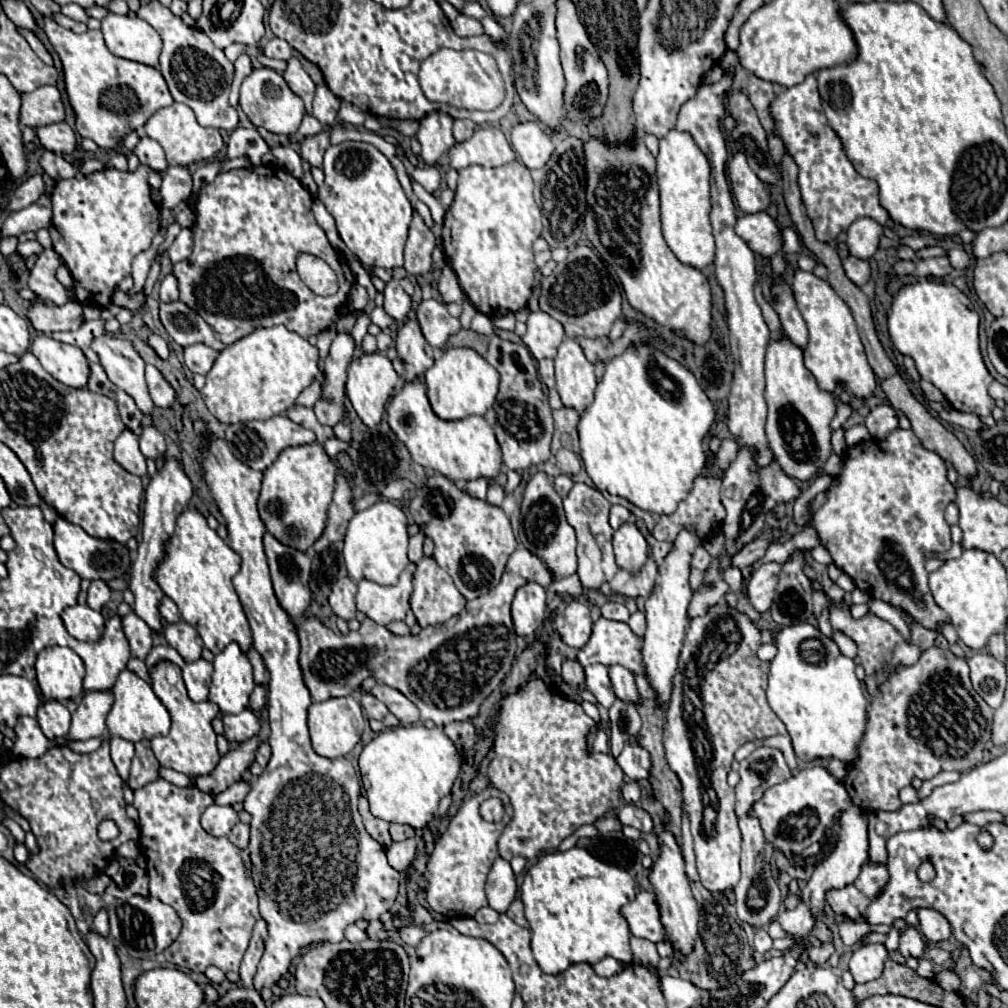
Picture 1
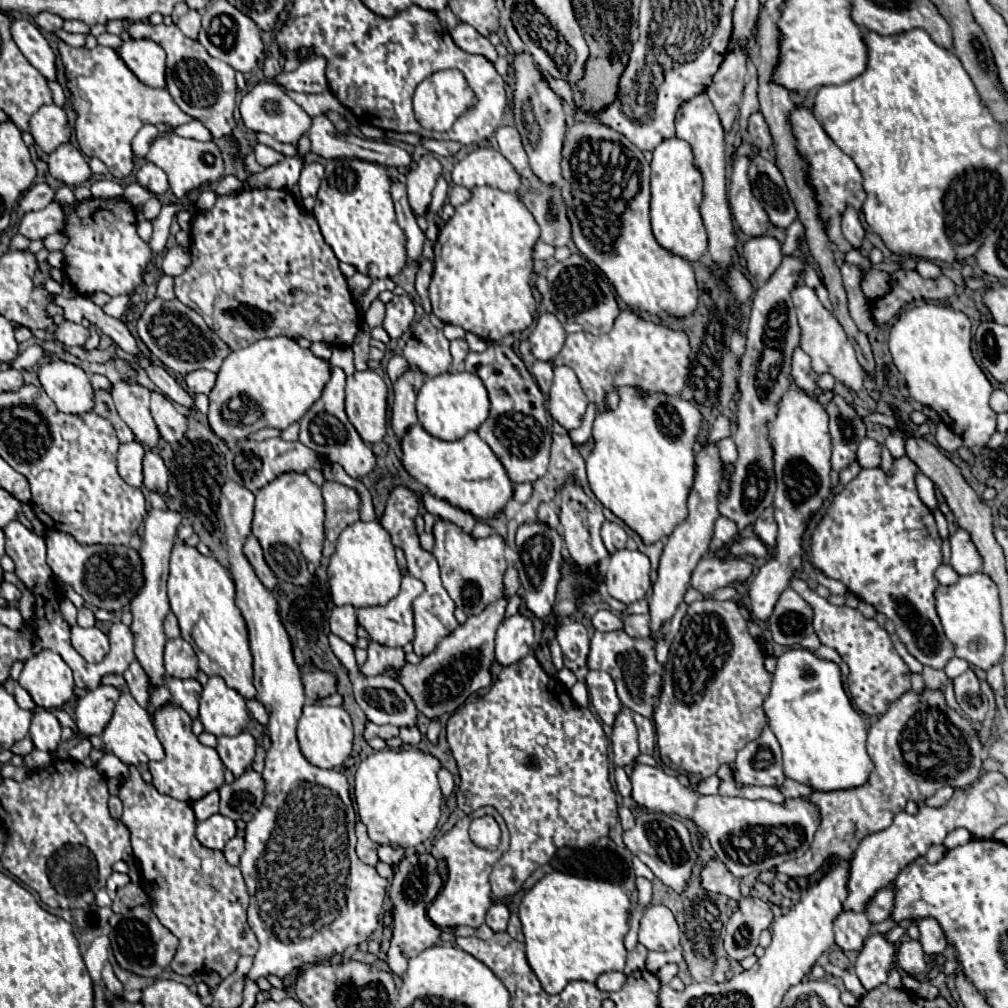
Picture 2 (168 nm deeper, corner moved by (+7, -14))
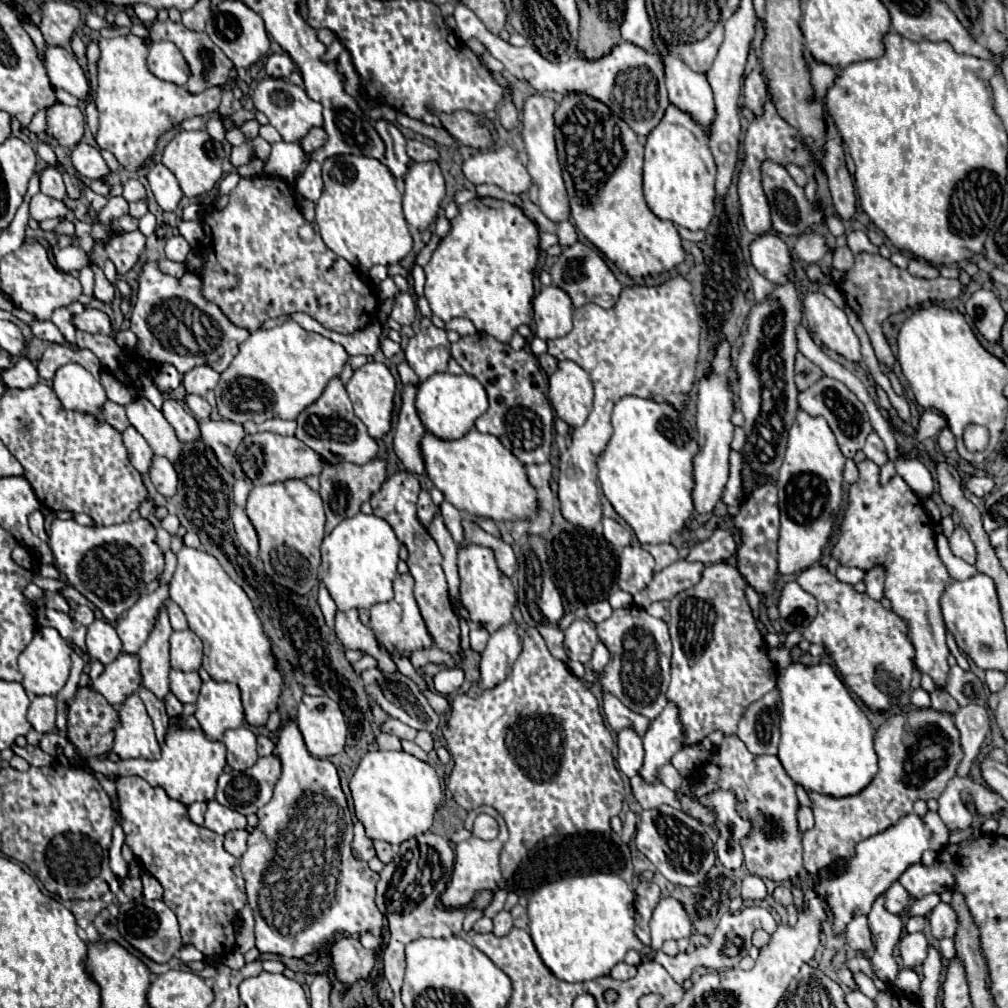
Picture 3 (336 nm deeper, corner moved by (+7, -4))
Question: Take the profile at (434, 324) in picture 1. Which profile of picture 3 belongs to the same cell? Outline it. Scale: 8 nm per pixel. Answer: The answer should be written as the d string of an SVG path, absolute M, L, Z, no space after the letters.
M422 318L420 332L408 340L404 356L420 380L426 380L436 372L446 372L450 360L450 342L446 338L446 330L436 328L430 318Z

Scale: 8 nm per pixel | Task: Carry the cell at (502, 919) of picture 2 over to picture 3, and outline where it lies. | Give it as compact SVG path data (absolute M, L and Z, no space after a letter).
M502 910L492 920L494 920L494 934L496 936L504 936L504 934L508 934L512 930L512 916L510 916L510 912Z

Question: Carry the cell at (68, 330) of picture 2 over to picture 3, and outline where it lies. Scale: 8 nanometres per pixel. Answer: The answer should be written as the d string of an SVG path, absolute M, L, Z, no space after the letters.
M86 308L82 314L72 316L72 324L82 332L98 332L98 334L112 334L110 318L94 308Z

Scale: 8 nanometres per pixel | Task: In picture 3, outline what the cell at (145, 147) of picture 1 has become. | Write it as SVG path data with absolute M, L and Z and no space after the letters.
M154 164L150 170L148 170L148 182L150 182L150 188L160 204L162 210L176 210L178 202L182 200L182 190L174 178L174 174L164 166L164 164Z

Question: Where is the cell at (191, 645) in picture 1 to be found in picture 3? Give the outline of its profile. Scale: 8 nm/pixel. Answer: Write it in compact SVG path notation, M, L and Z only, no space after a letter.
M180 630L170 636L170 666L174 670L192 672L202 662L202 642L192 630Z

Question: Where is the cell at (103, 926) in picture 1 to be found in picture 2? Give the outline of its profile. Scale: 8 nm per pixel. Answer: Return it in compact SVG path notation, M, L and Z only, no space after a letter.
M110 962L104 966L104 970L102 970L102 978L104 978L104 984L106 984L106 990L108 990L108 994L110 996L122 996L124 994L124 990L122 990L122 984L120 984L120 980L114 976L114 972L112 972L112 966L110 966Z

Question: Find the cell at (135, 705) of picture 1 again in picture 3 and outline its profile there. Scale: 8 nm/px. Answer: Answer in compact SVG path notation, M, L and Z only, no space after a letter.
M130 694L118 710L120 726L114 730L112 750L120 758L160 758L160 744L154 736L152 720L138 696Z

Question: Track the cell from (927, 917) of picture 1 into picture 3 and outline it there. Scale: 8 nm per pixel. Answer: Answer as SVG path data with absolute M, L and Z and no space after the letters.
M940 902L928 916L928 924L930 924L930 934L936 940L942 938L954 938L956 934L956 914L950 908L950 904Z

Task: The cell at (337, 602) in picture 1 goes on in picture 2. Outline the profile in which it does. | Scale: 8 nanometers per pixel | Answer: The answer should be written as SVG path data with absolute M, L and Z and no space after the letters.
M340 606L334 608L330 614L330 630L340 636L342 640L346 640L350 646L356 644L356 628L358 628L358 620L356 620L356 608L354 606Z

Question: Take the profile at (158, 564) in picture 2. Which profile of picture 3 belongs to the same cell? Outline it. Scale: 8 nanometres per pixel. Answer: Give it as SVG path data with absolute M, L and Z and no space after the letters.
M164 602L158 610L158 618L156 618L156 624L154 624L148 640L144 642L144 646L138 652L142 682L158 698L164 698L170 692L170 686L168 686L168 672L170 672L168 638L170 638L170 634L172 634L172 626L168 622L166 602Z

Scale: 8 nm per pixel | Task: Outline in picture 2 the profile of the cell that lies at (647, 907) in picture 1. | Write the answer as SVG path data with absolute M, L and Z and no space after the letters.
M650 906L640 922L640 944L648 950L672 950L680 944L680 928L666 906Z

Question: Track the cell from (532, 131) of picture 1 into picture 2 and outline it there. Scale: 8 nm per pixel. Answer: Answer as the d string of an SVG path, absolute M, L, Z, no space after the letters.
M502 126L496 130L496 140L500 144L500 152L508 158L508 162L518 170L518 174L526 176L532 184L538 184L536 176L532 176L532 170L528 168L528 158L522 148L520 134L514 126Z

